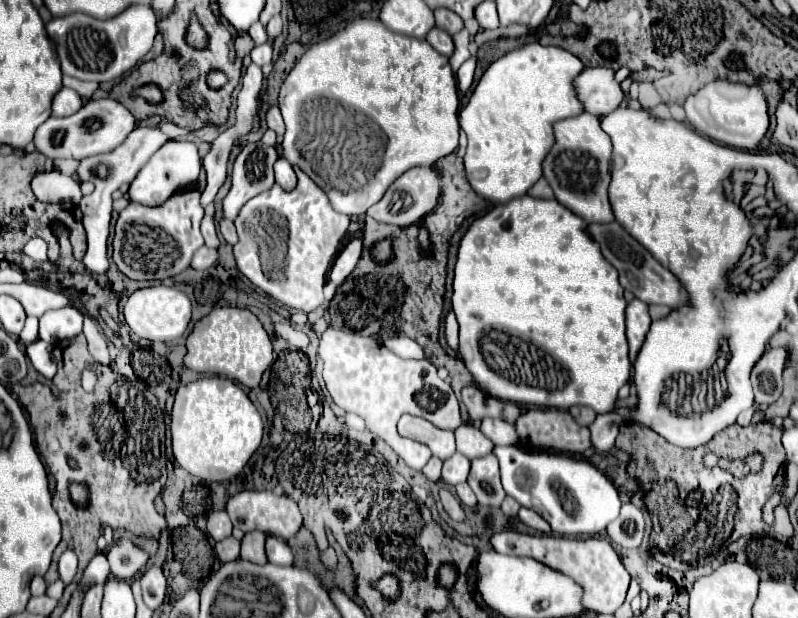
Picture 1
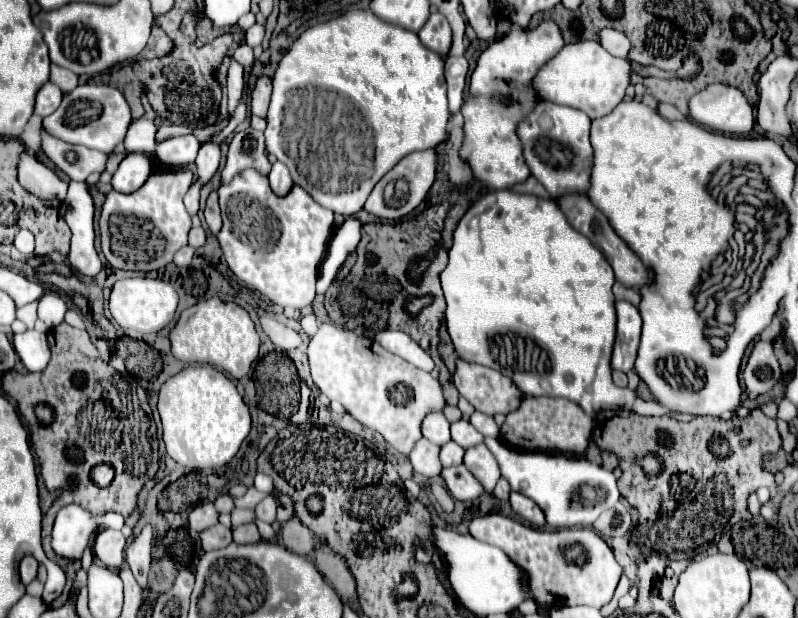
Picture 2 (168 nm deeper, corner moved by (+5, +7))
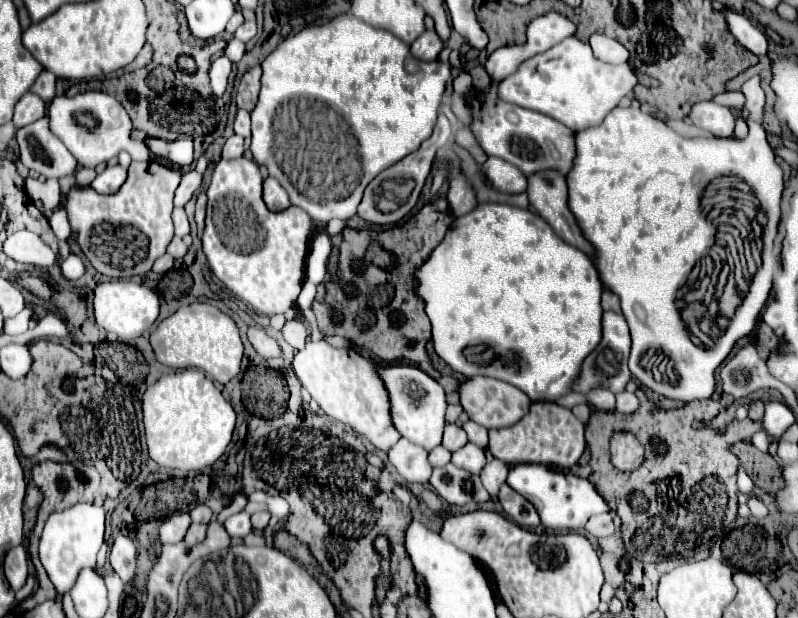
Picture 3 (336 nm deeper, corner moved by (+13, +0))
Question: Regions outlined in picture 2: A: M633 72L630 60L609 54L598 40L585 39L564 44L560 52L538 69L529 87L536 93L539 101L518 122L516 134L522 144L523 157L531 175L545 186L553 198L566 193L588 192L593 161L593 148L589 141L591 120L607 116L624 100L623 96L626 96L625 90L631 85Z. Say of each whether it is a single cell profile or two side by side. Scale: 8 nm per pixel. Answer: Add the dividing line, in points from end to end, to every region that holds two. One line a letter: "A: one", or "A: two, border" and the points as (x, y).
A: two, border (539, 100), (553, 101), (562, 105), (576, 107), (591, 119)

